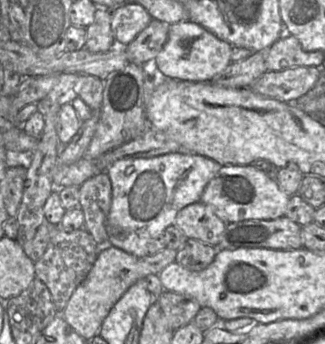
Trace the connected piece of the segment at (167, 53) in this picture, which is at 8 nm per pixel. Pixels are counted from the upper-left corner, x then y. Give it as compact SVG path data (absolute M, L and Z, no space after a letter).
M186 20L169 25L167 41L155 57L155 63L167 79L211 82L231 63L232 48L199 24Z

